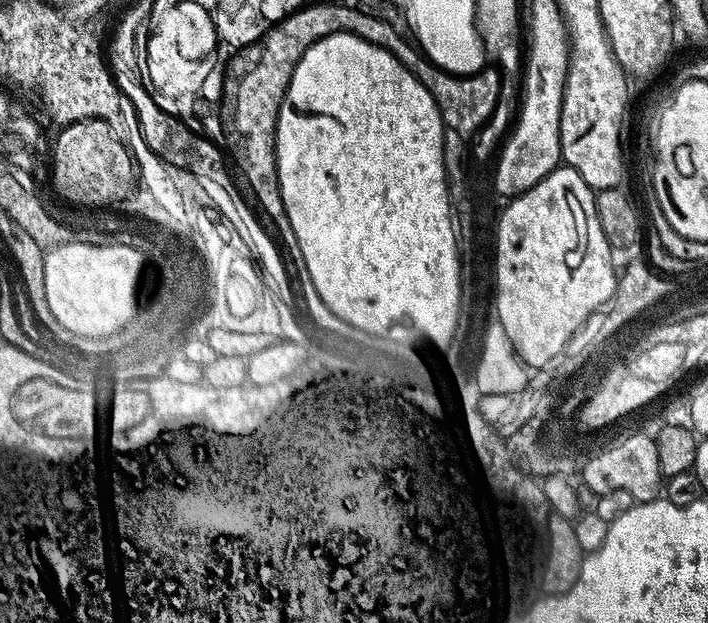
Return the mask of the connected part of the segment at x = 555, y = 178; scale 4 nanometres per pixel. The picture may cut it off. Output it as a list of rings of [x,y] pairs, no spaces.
[[[557,166],[538,186],[526,190],[521,196],[511,197],[504,204],[508,216],[504,216],[504,224],[500,224],[500,301],[496,303],[496,312],[502,325],[506,326],[507,337],[513,342],[513,350],[521,363],[529,369],[545,367],[546,362],[562,353],[570,338],[584,324],[589,323],[609,303],[616,292],[617,274],[611,262],[612,250],[606,234],[602,234],[602,222],[598,222],[596,213],[596,192],[586,182],[582,182],[582,174],[573,168]]]

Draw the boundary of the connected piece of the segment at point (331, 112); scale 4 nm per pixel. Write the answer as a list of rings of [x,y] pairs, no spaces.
[[[349,32],[330,34],[314,42],[314,46],[302,54],[276,119],[276,165],[282,190],[282,206],[286,206],[286,218],[290,218],[290,226],[294,226],[294,238],[298,238],[298,250],[302,250],[304,265],[306,270],[310,270],[310,279],[314,281],[315,289],[339,318],[354,327],[369,328],[373,334],[392,336],[400,343],[448,344],[448,336],[452,336],[454,253],[452,228],[448,228],[448,208],[444,208],[444,192],[449,188],[444,129],[444,120],[440,117],[430,90],[418,82],[415,74],[406,70],[406,66],[402,66],[402,62],[398,62],[398,58],[394,58],[394,54],[382,46],[366,42]]]

